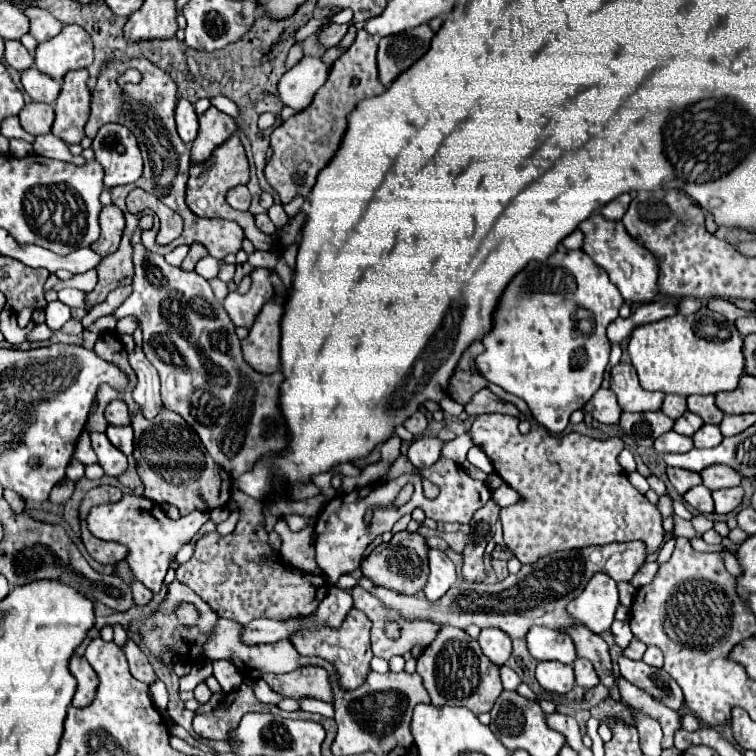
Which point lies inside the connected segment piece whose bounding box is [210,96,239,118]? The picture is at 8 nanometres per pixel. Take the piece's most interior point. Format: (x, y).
(224, 104)

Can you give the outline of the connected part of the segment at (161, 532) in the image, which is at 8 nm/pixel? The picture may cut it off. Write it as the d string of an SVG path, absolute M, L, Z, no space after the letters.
M124 494L124 498L116 504L102 504L93 507L88 515L87 525L90 532L100 538L100 540L110 540L110 542L118 542L128 546L130 554L128 554L128 564L134 572L134 576L152 592L160 592L162 588L162 580L168 572L168 564L170 558L184 546L184 542L188 542L204 522L210 520L208 512L202 510L192 510L188 516L182 516L178 520L172 520L166 516L166 512L162 512L162 508L158 504L154 504L148 498L138 498L138 496L130 496Z

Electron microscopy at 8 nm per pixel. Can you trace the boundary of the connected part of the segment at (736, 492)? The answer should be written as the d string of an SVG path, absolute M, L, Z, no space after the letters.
M742 486L716 490L716 492L712 492L712 498L714 498L718 514L730 514L732 510L736 510L740 506L740 502L744 498L744 490L742 490Z

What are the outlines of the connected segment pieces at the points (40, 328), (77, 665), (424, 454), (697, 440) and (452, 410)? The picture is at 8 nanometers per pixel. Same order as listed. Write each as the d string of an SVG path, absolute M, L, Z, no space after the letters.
M38 324L38 326L26 336L26 340L28 340L28 342L40 342L40 340L50 340L50 336L52 336L52 330L48 330L46 324Z
M72 656L72 660L70 660L70 672L78 680L78 688L76 688L72 706L76 706L76 708L90 706L92 698L96 698L96 686L98 686L96 672L88 664L88 660L80 658L80 656Z
M420 436L414 440L408 448L408 458L416 468L426 468L432 466L440 458L442 450L442 440L438 436Z
M704 424L696 434L694 434L694 446L696 448L714 448L724 440L720 434L720 428L714 424Z
M445 396L439 403L441 409L452 416L459 416L464 411L464 406Z

